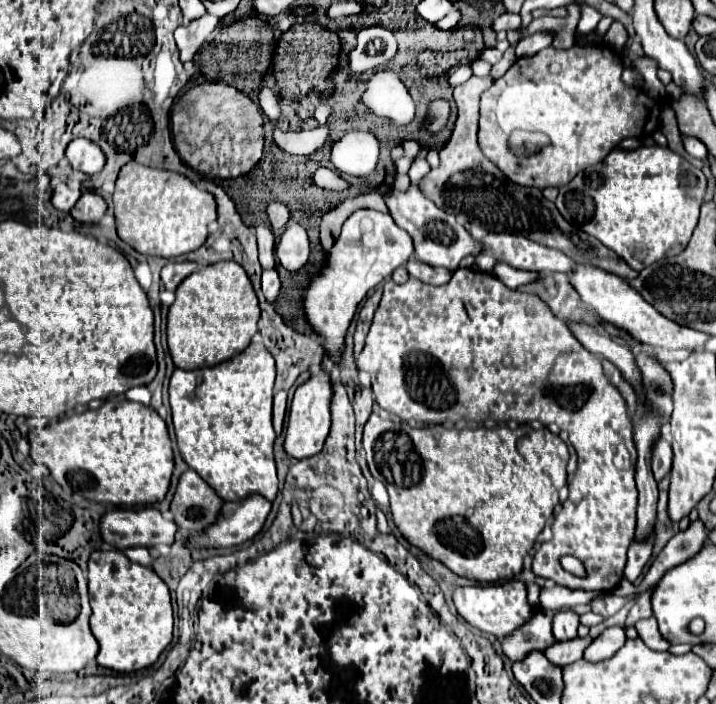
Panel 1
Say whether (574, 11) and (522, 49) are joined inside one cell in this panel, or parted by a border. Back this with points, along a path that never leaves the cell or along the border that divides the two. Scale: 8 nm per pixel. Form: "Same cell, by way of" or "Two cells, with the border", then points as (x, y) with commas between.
Two cells, with the border (520, 37), (526, 37), (527, 35), (533, 34), (537, 31), (553, 31), (553, 33), (555, 33), (555, 38), (552, 42), (552, 47)

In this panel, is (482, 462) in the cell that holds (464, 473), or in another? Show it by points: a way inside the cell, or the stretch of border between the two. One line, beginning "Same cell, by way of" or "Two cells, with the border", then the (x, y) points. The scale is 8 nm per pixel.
Same cell, by way of (476, 473)

